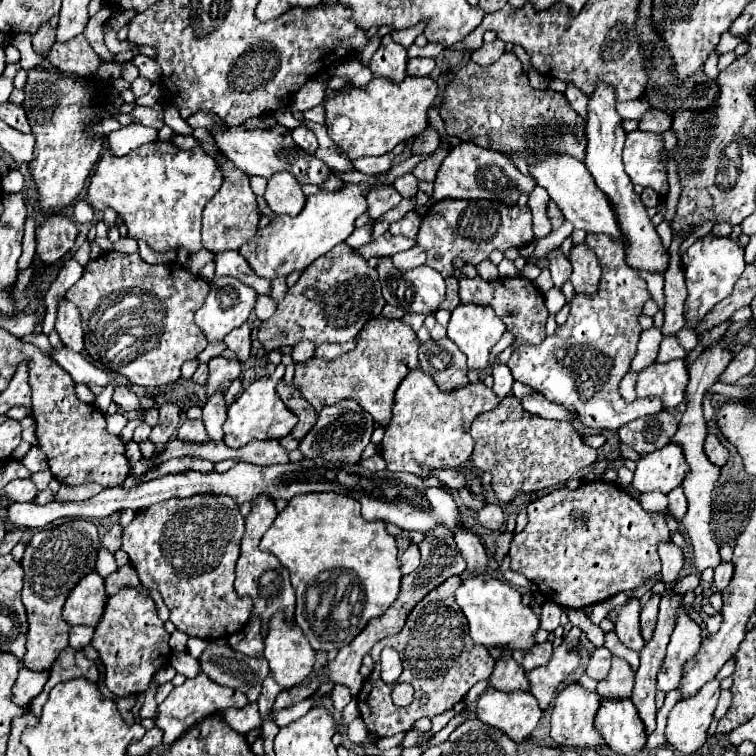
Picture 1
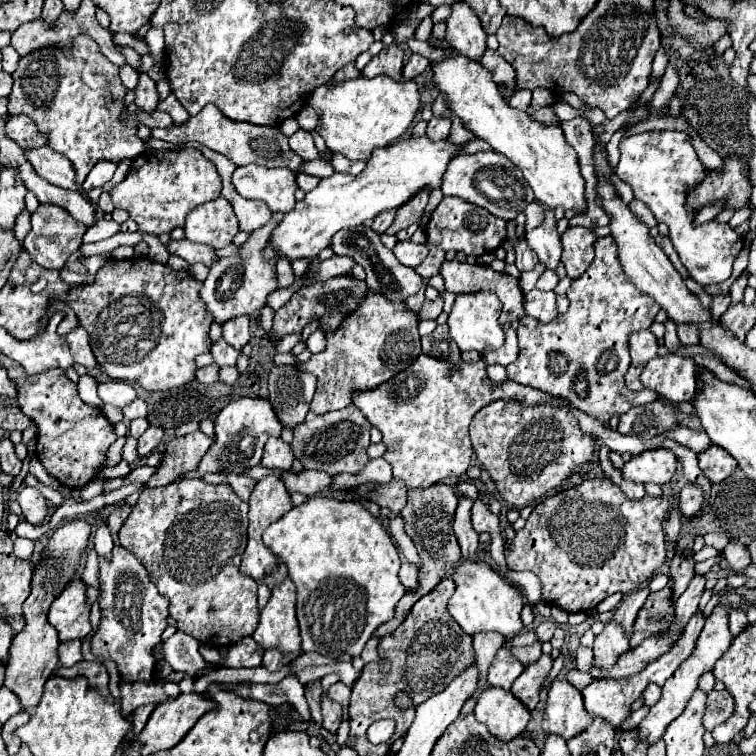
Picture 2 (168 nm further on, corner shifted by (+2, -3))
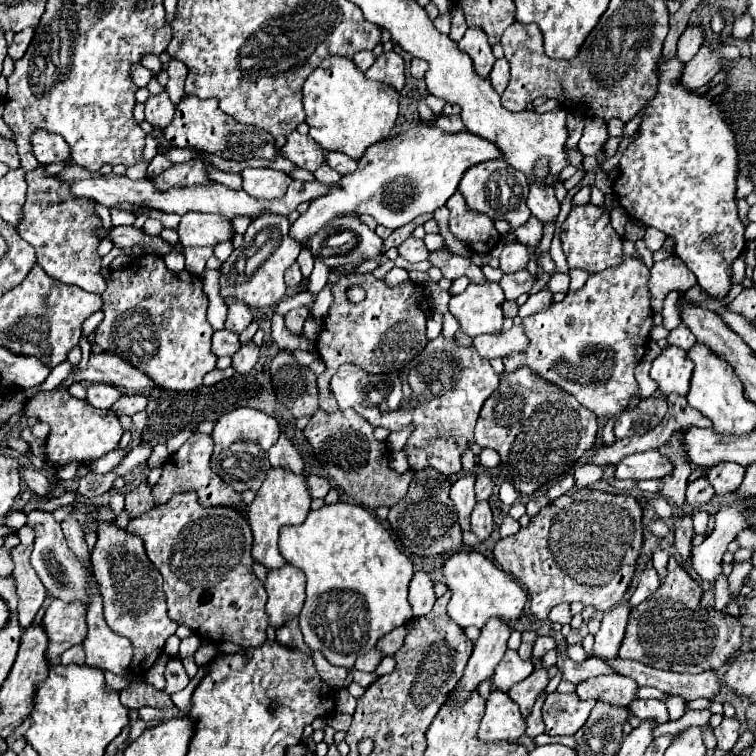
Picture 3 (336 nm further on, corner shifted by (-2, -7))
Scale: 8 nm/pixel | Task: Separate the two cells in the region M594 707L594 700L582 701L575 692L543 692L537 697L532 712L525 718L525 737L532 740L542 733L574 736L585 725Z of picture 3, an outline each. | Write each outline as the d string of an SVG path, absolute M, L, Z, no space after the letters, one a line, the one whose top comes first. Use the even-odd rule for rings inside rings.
M575 692L548 694L542 715L547 735L574 736L595 707L594 700L582 701Z
M545 692L539 694L532 708L532 712L525 718L527 728L525 737L528 740L532 740L534 737L545 733L542 706L544 706L544 701L546 701L547 696L548 693Z

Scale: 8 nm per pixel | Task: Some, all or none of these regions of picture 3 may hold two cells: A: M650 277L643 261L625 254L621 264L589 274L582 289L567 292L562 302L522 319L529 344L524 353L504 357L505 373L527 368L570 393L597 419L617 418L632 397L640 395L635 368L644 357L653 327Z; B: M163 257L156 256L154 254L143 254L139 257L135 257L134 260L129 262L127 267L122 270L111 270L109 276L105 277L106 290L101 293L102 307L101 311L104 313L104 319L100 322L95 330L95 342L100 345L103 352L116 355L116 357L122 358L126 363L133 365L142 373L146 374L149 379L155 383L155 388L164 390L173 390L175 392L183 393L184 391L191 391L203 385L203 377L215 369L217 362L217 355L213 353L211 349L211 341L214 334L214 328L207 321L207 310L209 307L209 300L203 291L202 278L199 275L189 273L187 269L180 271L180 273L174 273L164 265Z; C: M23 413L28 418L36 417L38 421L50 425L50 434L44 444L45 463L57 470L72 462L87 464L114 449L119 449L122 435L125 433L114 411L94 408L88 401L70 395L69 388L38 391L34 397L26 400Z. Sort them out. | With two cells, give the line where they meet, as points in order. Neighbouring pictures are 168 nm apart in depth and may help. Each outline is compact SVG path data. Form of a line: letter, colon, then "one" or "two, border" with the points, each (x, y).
A: one
B: one
C: one

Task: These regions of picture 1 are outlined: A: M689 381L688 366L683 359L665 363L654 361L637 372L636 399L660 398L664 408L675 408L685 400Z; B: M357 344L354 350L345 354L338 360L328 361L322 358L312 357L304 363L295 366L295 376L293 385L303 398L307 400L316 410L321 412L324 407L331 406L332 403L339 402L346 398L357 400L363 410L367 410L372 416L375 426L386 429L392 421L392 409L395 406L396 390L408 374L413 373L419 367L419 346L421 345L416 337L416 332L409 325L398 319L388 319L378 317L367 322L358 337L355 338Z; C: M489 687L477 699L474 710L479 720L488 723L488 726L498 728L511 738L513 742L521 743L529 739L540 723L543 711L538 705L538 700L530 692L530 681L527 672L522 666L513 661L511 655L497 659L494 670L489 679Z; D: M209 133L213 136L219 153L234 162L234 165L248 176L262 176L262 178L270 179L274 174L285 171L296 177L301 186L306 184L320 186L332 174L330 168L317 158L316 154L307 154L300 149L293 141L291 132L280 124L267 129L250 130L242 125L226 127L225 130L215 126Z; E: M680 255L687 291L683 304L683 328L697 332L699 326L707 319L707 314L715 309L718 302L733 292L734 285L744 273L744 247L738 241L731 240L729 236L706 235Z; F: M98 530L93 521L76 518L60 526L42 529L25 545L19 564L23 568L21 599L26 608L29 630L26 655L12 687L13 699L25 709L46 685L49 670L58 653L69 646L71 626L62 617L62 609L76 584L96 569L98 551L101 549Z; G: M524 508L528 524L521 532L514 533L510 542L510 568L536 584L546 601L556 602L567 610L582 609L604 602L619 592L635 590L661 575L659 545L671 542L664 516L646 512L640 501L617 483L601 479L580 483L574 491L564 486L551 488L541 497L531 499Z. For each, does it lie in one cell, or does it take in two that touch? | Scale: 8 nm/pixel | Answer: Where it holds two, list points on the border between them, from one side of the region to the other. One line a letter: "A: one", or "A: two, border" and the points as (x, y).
A: one
B: one
C: two, border (490, 686), (504, 692), (516, 690), (529, 691)
D: one
E: one
F: two, border (22, 665), (31, 669), (46, 669), (48, 671)
G: one

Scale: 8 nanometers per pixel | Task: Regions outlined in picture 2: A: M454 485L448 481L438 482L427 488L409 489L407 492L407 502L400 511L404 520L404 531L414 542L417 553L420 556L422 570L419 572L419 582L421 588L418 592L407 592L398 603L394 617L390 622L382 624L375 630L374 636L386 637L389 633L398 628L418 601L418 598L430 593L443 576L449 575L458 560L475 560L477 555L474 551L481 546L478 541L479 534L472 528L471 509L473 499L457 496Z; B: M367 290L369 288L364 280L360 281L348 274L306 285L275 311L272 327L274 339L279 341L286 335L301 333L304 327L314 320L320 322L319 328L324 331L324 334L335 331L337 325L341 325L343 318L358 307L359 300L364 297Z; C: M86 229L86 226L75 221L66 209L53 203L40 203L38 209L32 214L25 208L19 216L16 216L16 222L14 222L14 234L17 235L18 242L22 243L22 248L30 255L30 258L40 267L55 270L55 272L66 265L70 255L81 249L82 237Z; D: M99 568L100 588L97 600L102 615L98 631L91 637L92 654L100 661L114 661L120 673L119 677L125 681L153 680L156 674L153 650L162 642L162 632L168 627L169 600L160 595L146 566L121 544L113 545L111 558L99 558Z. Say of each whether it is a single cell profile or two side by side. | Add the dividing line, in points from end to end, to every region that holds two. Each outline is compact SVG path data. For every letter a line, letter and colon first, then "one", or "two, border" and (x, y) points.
A: two, border (459, 496), (454, 511), (452, 530), (458, 543), (461, 557)
B: one
C: two, border (31, 214), (30, 228), (22, 242)
D: one

